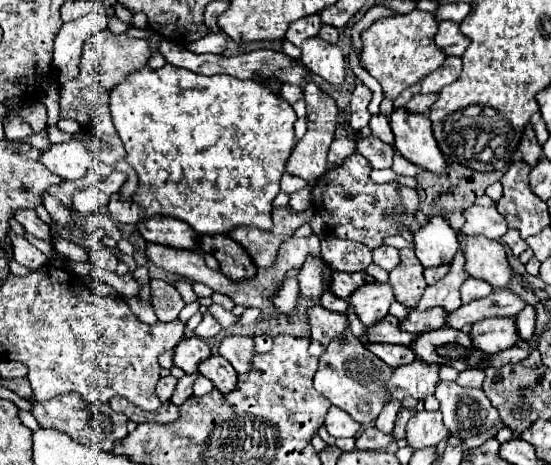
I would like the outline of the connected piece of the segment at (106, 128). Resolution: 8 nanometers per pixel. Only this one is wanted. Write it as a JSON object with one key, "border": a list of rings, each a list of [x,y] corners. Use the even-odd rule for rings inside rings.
{"border":[[[99,30],[93,36],[89,36],[85,40],[85,48],[83,48],[83,56],[79,62],[79,74],[69,80],[63,82],[59,86],[59,118],[69,118],[81,124],[81,128],[89,128],[85,126],[85,106],[87,104],[97,104],[100,102],[99,108],[93,113],[92,125],[95,129],[105,134],[113,134],[116,132],[113,126],[111,115],[108,108],[108,95],[113,86],[120,83],[127,74],[143,68],[147,64],[147,60],[151,58],[153,48],[147,40],[137,40],[137,38],[129,38],[127,34],[111,34],[109,30]]]}

